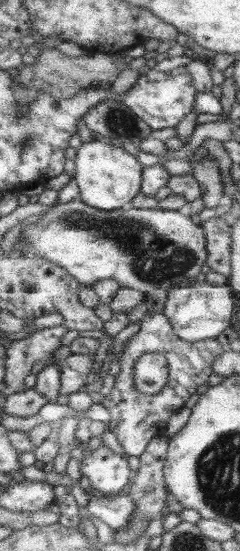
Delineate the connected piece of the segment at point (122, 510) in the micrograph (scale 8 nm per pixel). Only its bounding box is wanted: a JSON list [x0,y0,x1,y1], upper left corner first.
[86,494,137,530]

